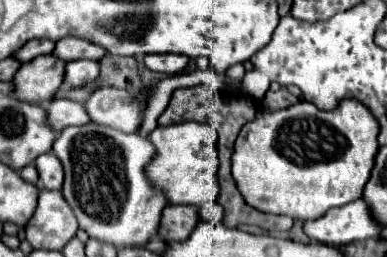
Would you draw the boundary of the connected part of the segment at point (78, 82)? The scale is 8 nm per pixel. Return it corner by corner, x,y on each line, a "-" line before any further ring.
74,61
74,63
66,63
66,71
64,71
64,85
78,89
84,85
90,85
98,79
98,61

